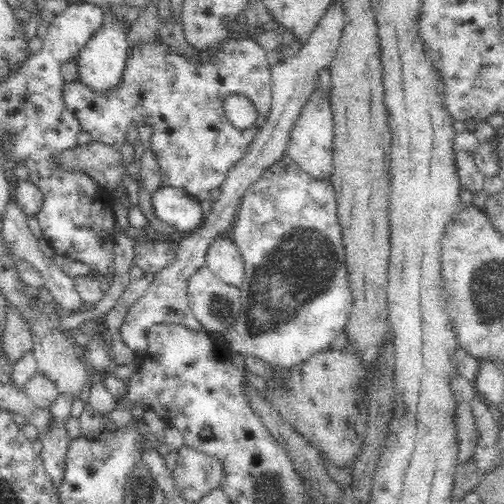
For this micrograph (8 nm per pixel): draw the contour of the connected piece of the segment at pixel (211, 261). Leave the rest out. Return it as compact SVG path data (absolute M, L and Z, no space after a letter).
M220 236L216 237L206 252L205 265L222 282L236 287L242 284L245 264L234 241Z

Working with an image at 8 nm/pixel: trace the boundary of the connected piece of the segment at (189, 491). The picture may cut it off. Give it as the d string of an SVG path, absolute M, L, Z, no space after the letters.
M185 445L178 449L177 464L171 473L176 494L194 503L198 502L206 492L210 492L212 488L218 488L226 476L224 463L220 459Z

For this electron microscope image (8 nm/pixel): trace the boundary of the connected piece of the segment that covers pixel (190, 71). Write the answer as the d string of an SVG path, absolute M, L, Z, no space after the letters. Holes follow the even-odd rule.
M252 37L246 38L226 38L222 43L218 44L218 48L208 60L190 60L190 58L184 58L184 56L178 56L178 54L171 53L168 46L153 46L152 44L138 44L129 48L129 56L126 59L126 66L122 75L122 80L120 84L114 88L113 93L108 93L107 95L100 95L94 93L86 85L82 85L80 81L74 81L65 83L63 86L63 99L66 103L66 108L70 109L70 112L73 112L77 119L80 121L82 131L88 132L91 136L92 141L102 142L108 146L120 149L123 146L123 143L126 141L126 133L130 124L134 124L136 128L143 124L151 125L151 149L154 151L156 158L158 159L158 164L160 165L160 176L161 184L168 187L172 186L175 188L184 189L184 191L194 195L196 198L199 198L201 201L209 198L209 192L213 189L218 189L221 184L226 180L227 172L234 168L235 164L238 164L238 161L243 157L243 154L248 150L250 143L254 140L254 137L258 134L258 131L268 118L268 113L271 111L271 82L270 82L270 68L272 62L267 58L267 52L265 52L254 40ZM236 94L240 98L244 99L255 99L255 106L258 110L258 116L256 122L247 129L237 129L232 125L232 123L227 119L225 115L225 110L223 109L224 100L230 95Z

